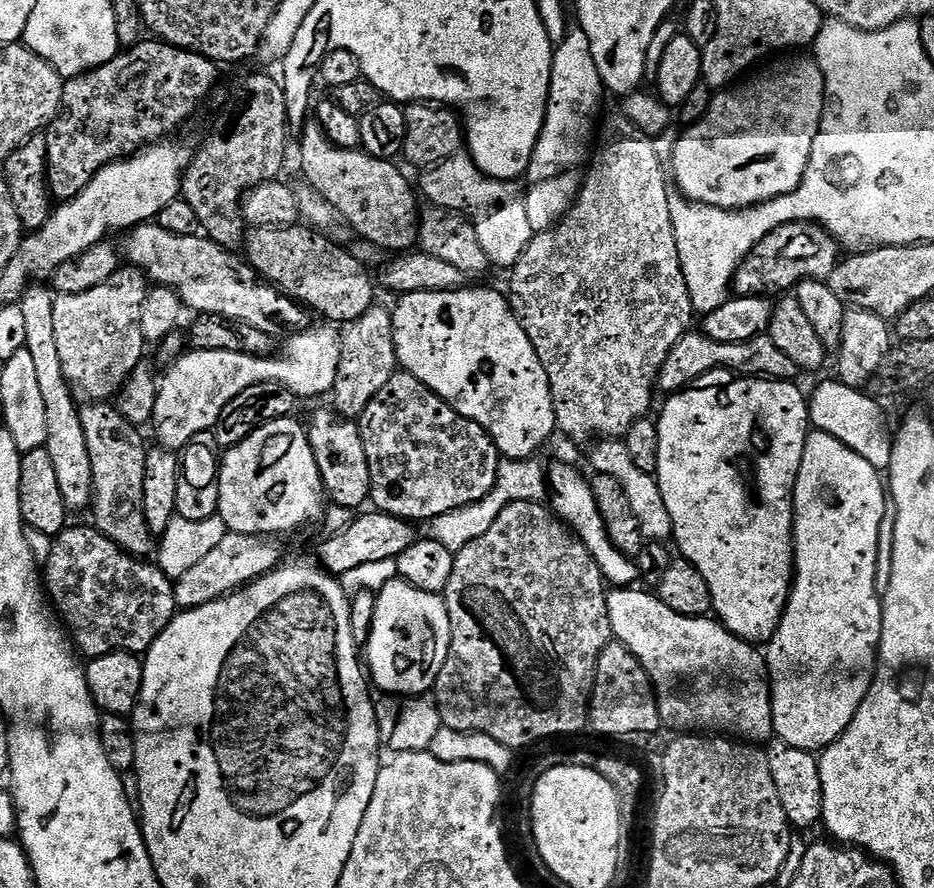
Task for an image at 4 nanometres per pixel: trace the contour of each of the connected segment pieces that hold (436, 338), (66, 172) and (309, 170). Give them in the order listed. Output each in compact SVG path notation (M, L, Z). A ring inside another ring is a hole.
M465 286L455 288L453 292L405 292L399 297L396 308L391 309L392 329L394 330L394 346L399 367L409 372L414 378L418 378L434 394L438 394L458 414L478 422L491 436L496 449L510 460L527 460L537 455L536 451L551 438L552 432L557 431L556 415L552 405L550 386L546 378L546 370L542 370L542 362L538 362L538 354L526 334L526 330L520 324L520 319L512 310L512 305L503 295L491 292L488 288L471 288Z
M144 38L134 47L121 51L110 62L92 68L89 72L83 72L81 76L65 79L60 114L47 129L52 134L52 158L48 161L48 187L53 197L60 202L72 200L79 194L76 188L82 190L87 186L84 180L91 182L88 176L93 179L107 164L113 164L115 160L123 160L153 144L161 143L165 138L171 137L168 135L171 132L178 131L199 110L200 103L211 94L212 87L216 84L216 68L218 69L217 61L207 60L202 54L189 52L187 48L175 48L173 44L166 44L159 38Z
M309 122L309 124L304 128L304 133L302 133L300 136L300 172L302 175L304 175L303 183L307 185L307 187L314 189L314 191L320 194L322 198L324 198L326 202L330 204L332 209L336 211L337 217L339 217L343 223L345 220L345 222L348 223L349 226L352 227L362 239L369 240L369 242L372 243L376 248L385 248L385 250L388 252L396 252L392 254L404 254L409 250L415 249L420 239L421 217L418 215L418 212L416 216L416 196L418 200L418 192L414 187L413 181L411 184L411 182L408 181L406 177L404 177L404 172L399 168L398 165L399 163L393 162L391 160L374 158L371 154L369 154L369 152L365 152L363 150L353 150L350 148L339 148L338 146L334 146L326 138L326 134L322 130L322 126L315 122Z

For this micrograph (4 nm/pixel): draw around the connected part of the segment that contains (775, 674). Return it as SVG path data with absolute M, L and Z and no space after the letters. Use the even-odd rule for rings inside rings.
M819 430L809 431L808 441L802 450L802 466L798 466L798 478L792 495L792 512L796 521L792 523L792 538L796 542L796 567L792 582L792 592L788 595L788 604L784 607L784 616L780 620L778 630L767 641L766 671L772 689L772 730L775 739L786 742L790 746L798 746L798 750L816 754L829 748L850 726L858 706L866 698L868 688L876 671L880 635L884 629L884 606L881 589L876 587L876 571L878 570L878 534L882 530L882 514L890 507L886 499L886 484L881 473L877 472L866 458L862 458L838 438Z

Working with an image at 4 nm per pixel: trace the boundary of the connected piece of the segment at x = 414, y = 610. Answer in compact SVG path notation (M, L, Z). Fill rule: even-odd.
M392 578L384 589L376 592L372 629L366 645L366 668L371 683L384 692L397 692L403 698L420 698L431 693L448 657L451 637L450 614L443 595Z

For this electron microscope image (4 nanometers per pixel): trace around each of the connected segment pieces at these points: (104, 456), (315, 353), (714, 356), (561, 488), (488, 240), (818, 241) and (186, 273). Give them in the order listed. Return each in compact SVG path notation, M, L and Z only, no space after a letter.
M88 402L81 407L82 430L86 430L86 446L90 449L90 468L94 470L90 512L96 515L94 527L106 534L123 552L137 558L148 558L157 551L158 540L146 526L146 509L142 506L142 490L146 479L149 445L137 425L121 414L112 402Z
M312 326L299 334L290 335L292 337L284 348L285 356L281 360L275 360L272 354L250 356L222 350L188 350L173 359L172 369L162 376L156 389L151 423L156 424L156 436L160 439L157 441L165 448L183 450L198 434L213 431L224 407L251 384L265 384L273 380L275 384L287 386L297 398L327 397L338 374L341 333L335 327L324 327L328 328Z
M689 331L670 350L666 362L660 371L658 381L659 391L664 394L679 392L691 385L699 376L712 372L715 368L729 368L732 374L755 374L760 378L773 380L793 379L792 372L797 371L797 366L782 352L778 346L774 346L772 339L766 334L758 335L752 340L742 341L740 344L723 344L706 336L703 331Z
M556 464L553 468L549 467L546 475L552 495L551 511L576 533L578 539L586 546L586 550L590 550L594 562L598 562L598 566L602 570L605 581L612 586L635 585L637 583L635 580L638 580L635 559L620 552L618 546L614 546L614 542L609 538L604 519L598 510L598 502L594 500L594 490L589 477L587 475L584 477L578 469L571 468L568 464Z
M467 154L454 155L427 169L421 176L424 177L420 184L418 180L418 188L423 199L425 196L429 205L467 216L476 227L482 250L486 250L489 261L495 267L497 264L498 267L508 270L518 262L518 258L522 258L534 233L526 214L525 193L519 183L488 176Z
M795 220L786 226L778 226L778 230L766 234L766 238L762 238L762 242L758 242L754 246L754 250L750 250L750 254L745 256L739 270L736 271L734 292L737 297L776 298L781 294L791 293L803 280L827 282L834 274L836 267L840 265L841 259L842 245L840 241L829 234L822 225L814 223L813 220Z
M149 222L139 225L127 233L128 236L128 260L129 265L135 266L148 277L153 285L172 288L184 302L185 309L196 314L209 316L225 316L248 323L258 329L271 329L271 324L288 326L292 329L307 329L311 322L311 315L301 307L282 295L272 285L262 282L261 277L256 275L251 264L243 259L235 260L229 249L218 246L213 240L203 235L179 236L170 234L160 228L159 223Z

